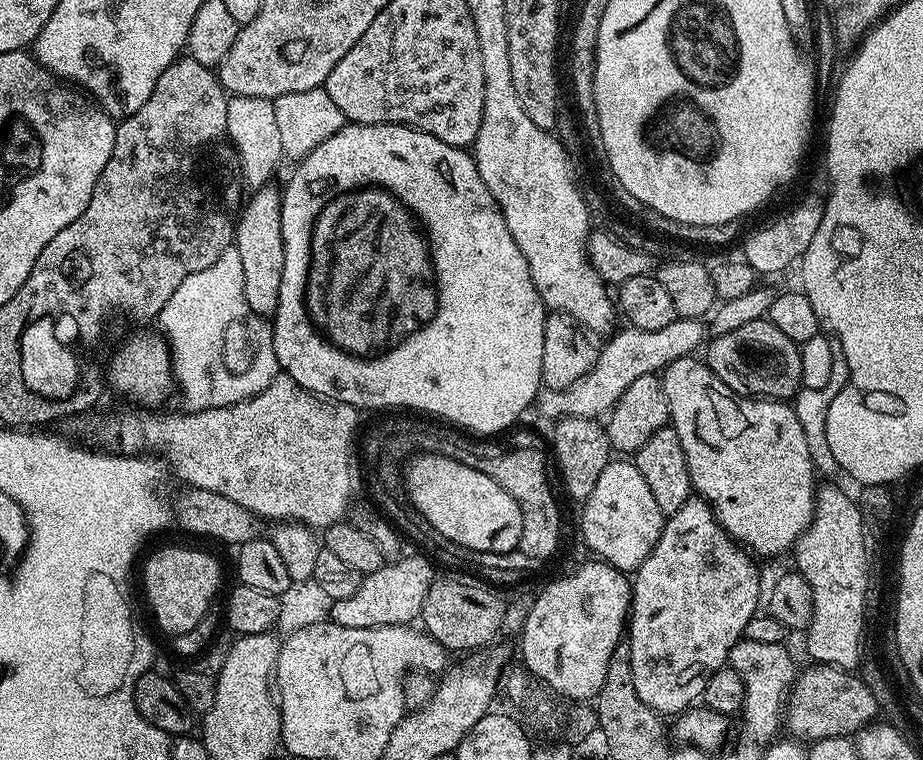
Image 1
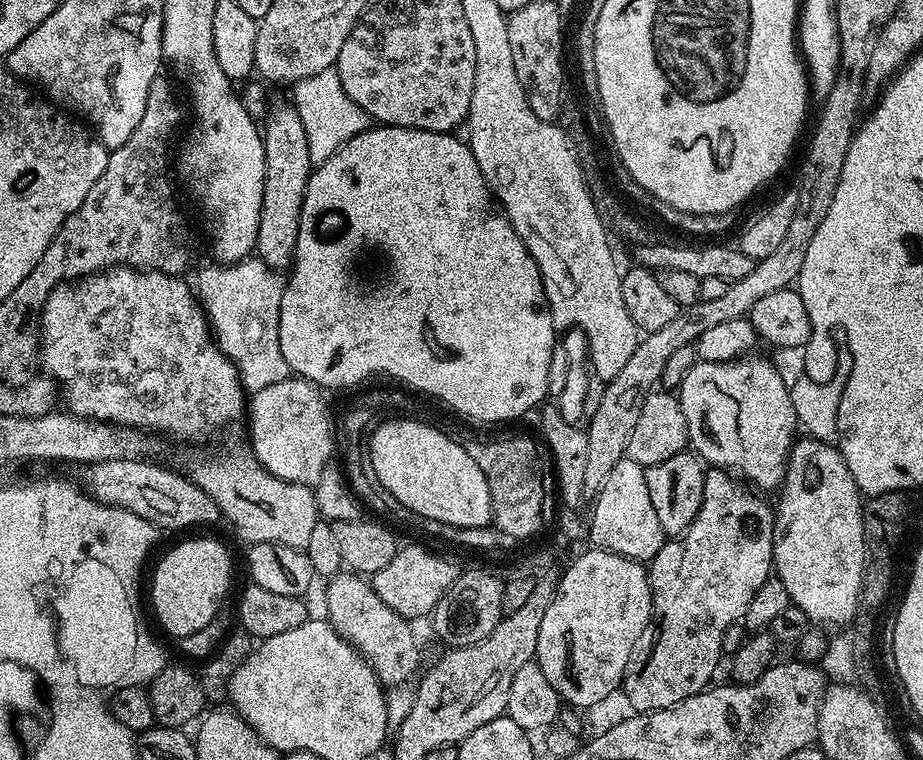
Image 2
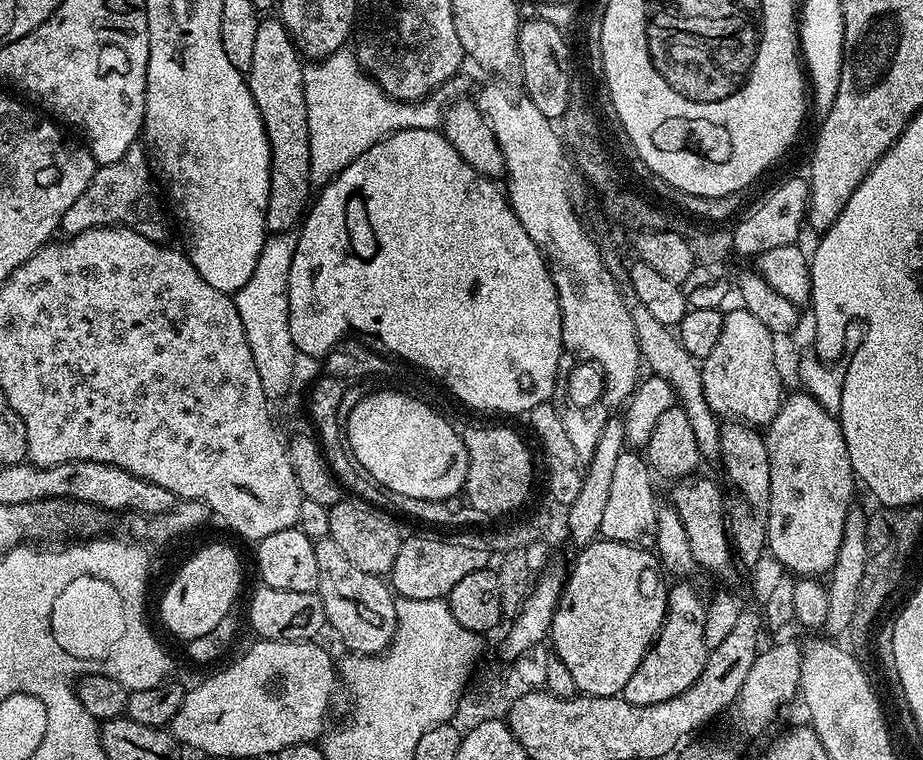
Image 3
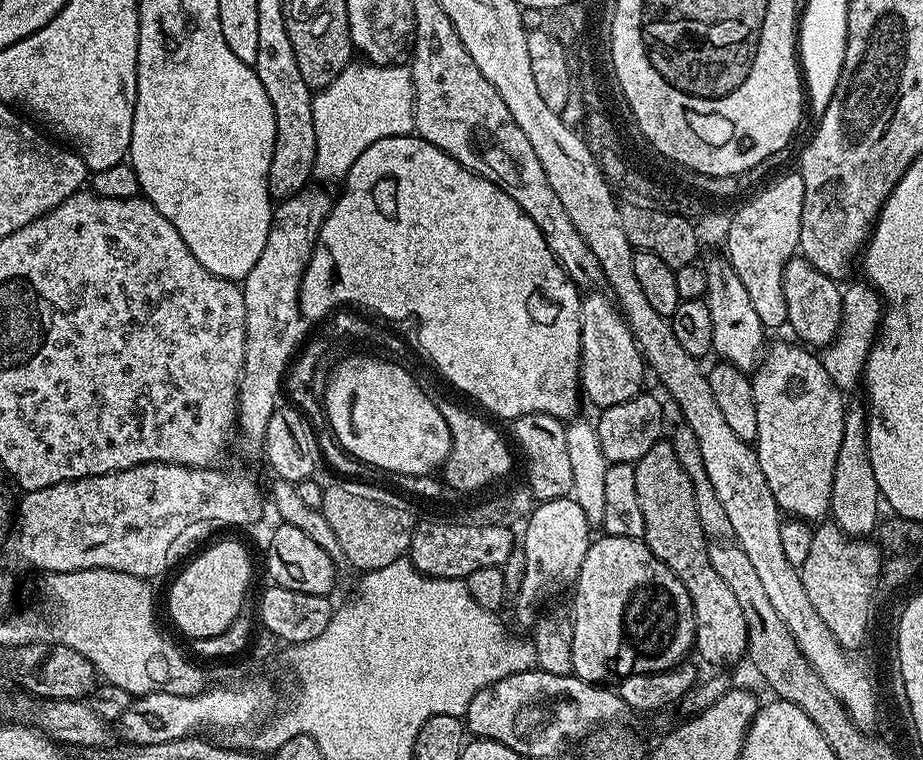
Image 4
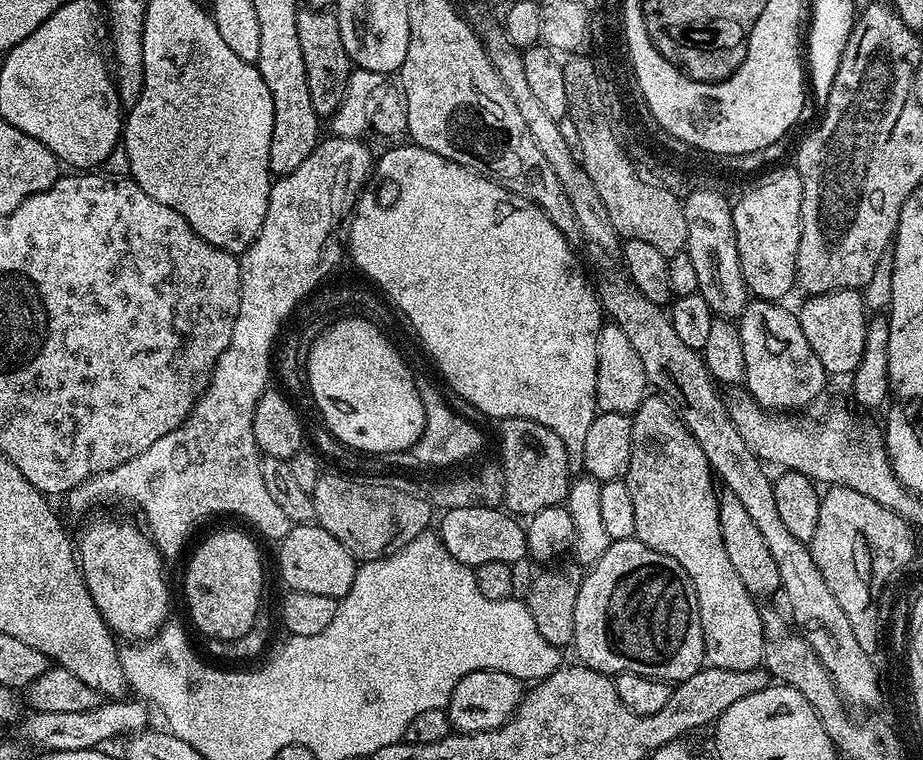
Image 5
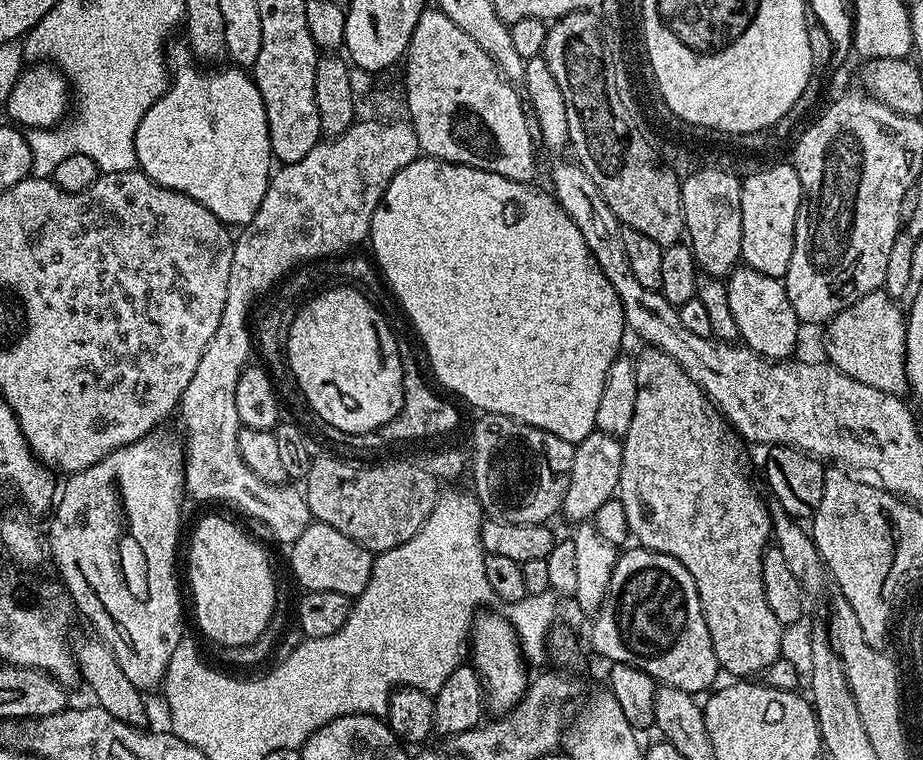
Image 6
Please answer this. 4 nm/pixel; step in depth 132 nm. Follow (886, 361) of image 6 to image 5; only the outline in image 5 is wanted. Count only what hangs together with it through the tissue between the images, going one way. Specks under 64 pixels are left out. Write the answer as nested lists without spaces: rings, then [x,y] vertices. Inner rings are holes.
[[[843,288],[826,294],[808,296],[805,304],[798,308],[802,334],[810,342],[810,350],[818,354],[824,371],[833,377],[852,373],[862,362],[870,313],[864,306],[863,295],[857,289]]]

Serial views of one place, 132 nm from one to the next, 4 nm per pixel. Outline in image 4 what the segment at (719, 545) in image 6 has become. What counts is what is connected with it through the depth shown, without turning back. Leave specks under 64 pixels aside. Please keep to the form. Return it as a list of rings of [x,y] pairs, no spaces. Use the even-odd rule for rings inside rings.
[[[657,442],[653,448],[646,450],[644,457],[634,465],[634,483],[638,490],[638,503],[642,506],[642,522],[644,523],[643,541],[655,556],[660,559],[686,586],[686,594],[690,594],[690,602],[694,606],[696,619],[695,655],[700,655],[708,664],[732,664],[739,656],[743,657],[748,651],[748,635],[746,634],[746,618],[742,618],[742,610],[734,599],[734,590],[722,582],[718,570],[710,566],[708,557],[709,541],[704,534],[704,527],[698,518],[698,506],[694,506],[694,486],[682,470],[678,458],[674,454],[671,443]]]

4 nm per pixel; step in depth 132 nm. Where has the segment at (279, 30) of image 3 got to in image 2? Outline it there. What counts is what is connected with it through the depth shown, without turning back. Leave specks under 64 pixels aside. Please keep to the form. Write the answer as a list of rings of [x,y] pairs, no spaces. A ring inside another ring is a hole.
[[[291,99],[276,100],[273,104],[271,101],[267,105],[266,115],[262,120],[262,135],[266,174],[254,252],[259,260],[266,262],[266,266],[288,270],[292,266],[292,257],[296,255],[300,211],[314,167],[310,146],[306,146],[306,130],[302,127],[302,120],[298,118],[298,110],[292,105]]]

